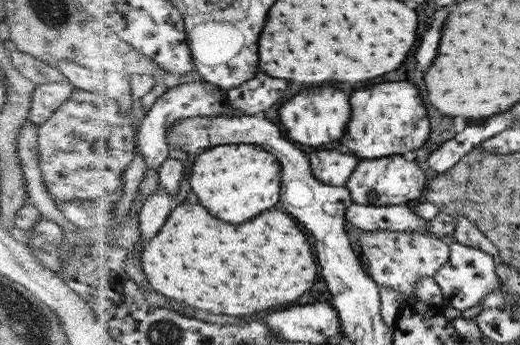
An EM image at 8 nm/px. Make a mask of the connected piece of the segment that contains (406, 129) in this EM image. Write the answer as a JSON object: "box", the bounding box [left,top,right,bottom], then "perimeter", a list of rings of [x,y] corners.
{"box":[345,81,429,159],"perimeter":[[[409,81],[379,83],[351,95],[353,121],[345,133],[345,147],[361,159],[403,156],[407,151],[423,147],[429,139],[429,117],[419,95],[419,89]]]}

